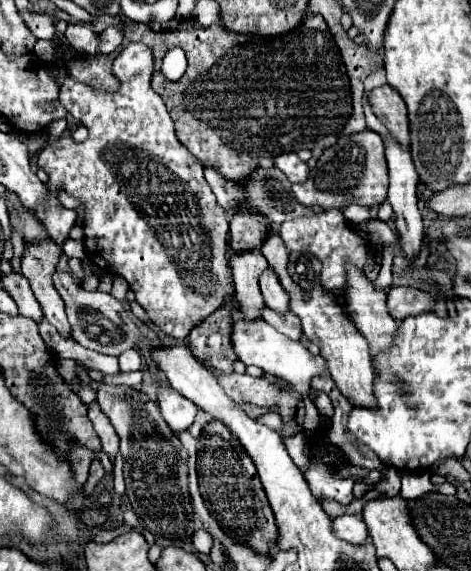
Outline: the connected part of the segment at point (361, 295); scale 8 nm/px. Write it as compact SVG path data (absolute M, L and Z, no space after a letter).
M350 267L348 269L348 289L346 289L346 311L350 315L350 319L354 321L356 329L366 337L366 341L370 343L370 353L376 359L378 353L388 351L396 339L398 333L398 321L388 313L386 307L386 293L384 291L376 291L374 283L368 281L364 277L364 273L360 273L358 269Z

